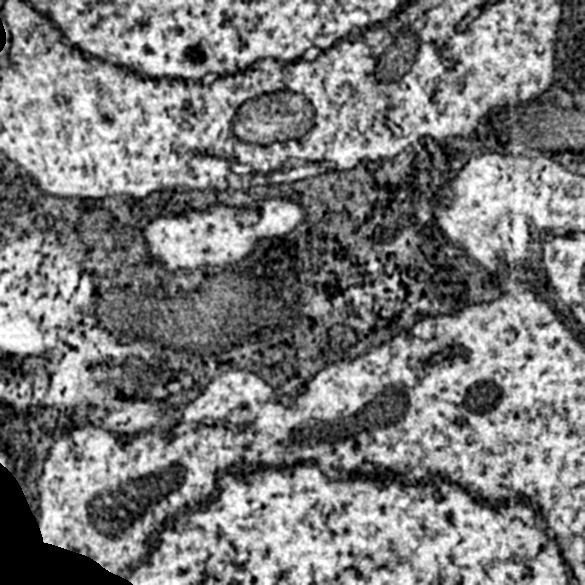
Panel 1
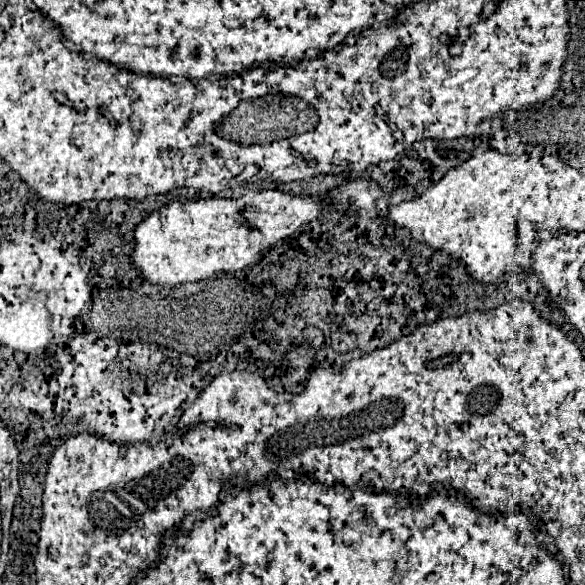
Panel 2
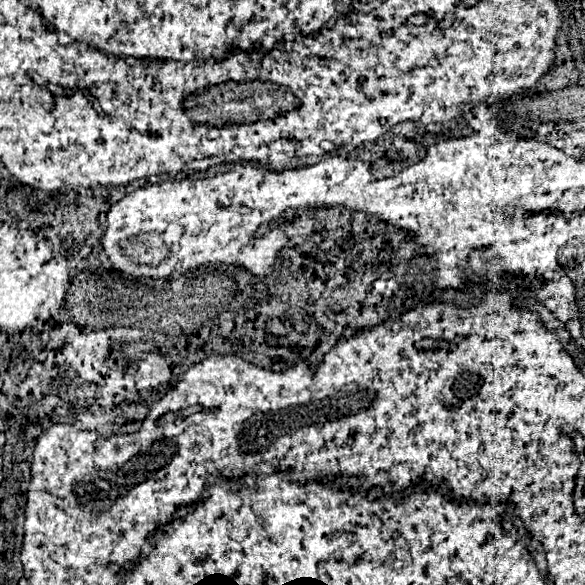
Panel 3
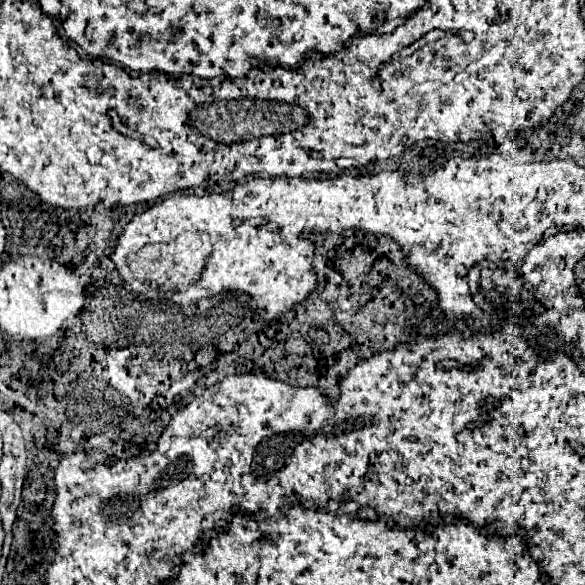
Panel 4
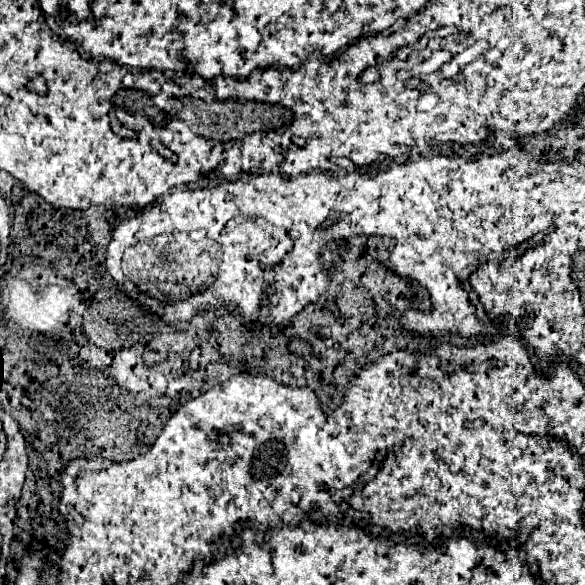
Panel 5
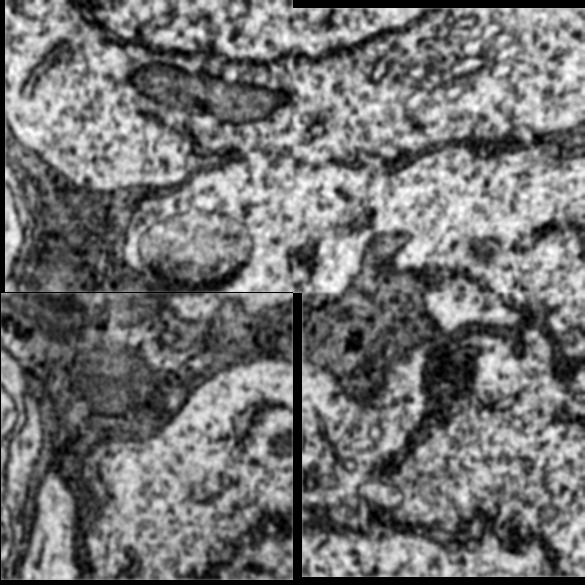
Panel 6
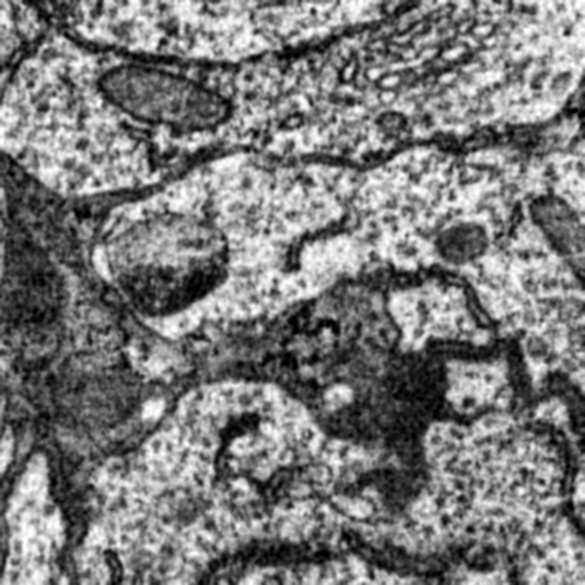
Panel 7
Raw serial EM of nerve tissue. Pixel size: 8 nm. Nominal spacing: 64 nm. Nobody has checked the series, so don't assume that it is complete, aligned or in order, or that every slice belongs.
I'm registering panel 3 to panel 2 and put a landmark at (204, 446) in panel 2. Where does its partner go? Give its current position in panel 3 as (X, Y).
(185, 429)

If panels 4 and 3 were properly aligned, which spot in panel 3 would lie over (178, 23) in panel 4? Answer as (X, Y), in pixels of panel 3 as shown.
(158, 6)

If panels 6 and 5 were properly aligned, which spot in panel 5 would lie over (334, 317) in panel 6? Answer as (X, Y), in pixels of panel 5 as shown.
(308, 340)

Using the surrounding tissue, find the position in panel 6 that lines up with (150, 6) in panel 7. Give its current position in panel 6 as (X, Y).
(184, 0)

